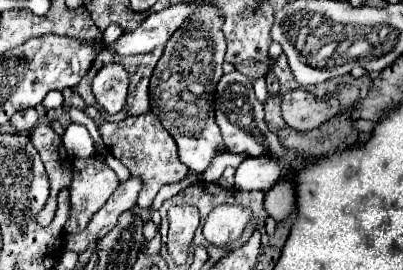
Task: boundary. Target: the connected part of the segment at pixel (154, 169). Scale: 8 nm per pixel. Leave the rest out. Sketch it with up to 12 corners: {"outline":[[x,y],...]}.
{"outline":[[154,118],[96,122],[110,154],[144,180],[140,208],[186,178],[174,138]]}

